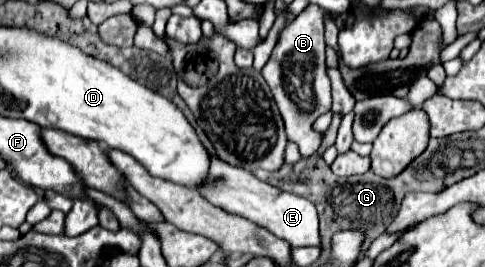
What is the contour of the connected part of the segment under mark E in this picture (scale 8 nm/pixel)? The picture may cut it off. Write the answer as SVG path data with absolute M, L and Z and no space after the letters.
M212 155L210 169L208 169L208 181L198 187L200 195L214 203L216 207L224 207L226 211L232 211L236 215L244 215L246 219L252 219L254 223L260 223L260 227L268 229L272 235L288 241L292 247L308 247L308 245L320 245L318 235L318 213L316 207L304 197L284 193L264 181L260 181L254 173L232 167L218 157Z

